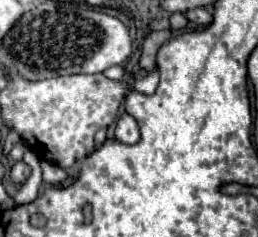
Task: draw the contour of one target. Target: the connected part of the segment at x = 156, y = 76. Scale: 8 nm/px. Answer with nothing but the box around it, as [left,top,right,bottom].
[136,68,160,94]

